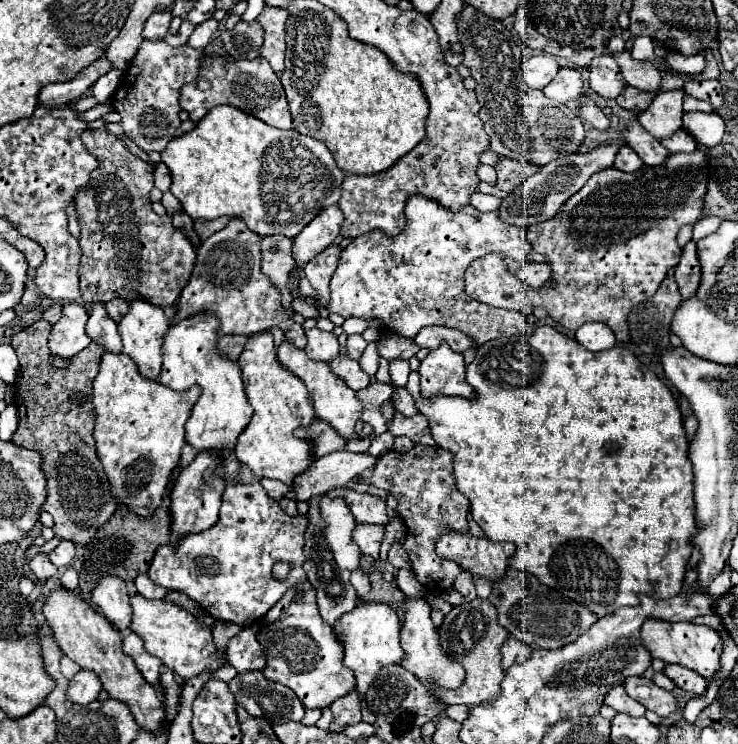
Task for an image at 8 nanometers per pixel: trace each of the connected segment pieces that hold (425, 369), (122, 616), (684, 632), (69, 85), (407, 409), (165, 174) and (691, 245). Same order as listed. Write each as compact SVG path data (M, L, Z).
M445 343L429 351L429 355L421 361L419 375L423 399L433 399L439 395L459 395L467 399L477 397L475 389L465 381L463 355L451 351Z
M101 577L101 581L97 581L95 589L91 591L91 601L117 629L123 631L129 627L131 605L125 581L119 577Z
M649 618L641 627L641 641L649 647L651 657L661 659L665 663L679 663L687 669L697 671L705 679L711 679L713 673L719 669L719 655L721 655L721 637L715 629L707 625L695 623L667 623L661 619Z
M101 57L101 59L93 61L91 65L87 65L85 69L81 69L81 73L77 73L77 77L73 77L71 81L45 85L45 89L41 89L41 93L39 93L39 103L45 109L55 109L59 105L65 105L71 99L83 95L85 89L89 89L91 83L97 81L97 77L105 75L109 69L111 69L111 63L105 57Z
M405 387L395 388L395 391L393 391L392 395L392 401L397 411L405 416L412 417L418 413L414 405L413 397Z
M159 163L159 165L155 167L155 187L165 193L165 191L169 191L169 185L171 185L169 167L167 167L165 163Z
M689 241L683 247L681 261L675 267L675 281L679 285L679 293L681 293L683 299L695 297L699 283L701 283L701 263L699 263L699 257L697 257L695 241Z

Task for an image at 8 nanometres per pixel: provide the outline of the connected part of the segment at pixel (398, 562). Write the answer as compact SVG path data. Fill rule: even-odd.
M394 542L388 553L388 561L397 569L412 570L409 557L399 542Z

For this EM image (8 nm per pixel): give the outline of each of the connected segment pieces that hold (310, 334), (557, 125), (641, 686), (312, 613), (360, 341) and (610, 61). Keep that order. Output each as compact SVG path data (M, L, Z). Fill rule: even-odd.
M317 327L313 329L307 329L305 331L307 335L307 347L305 347L305 353L315 359L315 361L331 361L339 355L339 341L333 333L327 333L327 331L321 331Z
M465 5L461 15L455 17L455 25L459 33L459 43L463 45L463 65L471 71L471 77L477 81L475 93L481 105L479 117L485 123L485 133L491 137L491 149L499 157L513 157L523 163L537 165L545 165L563 153L575 153L585 139L583 123L573 115L573 111L567 105L545 97L545 93L539 89L529 89L525 81L521 81L521 61L525 59L523 49L513 41L513 35L503 25L503 21L485 17L483 13L477 13L477 9L473 9L471 5Z
M629 677L629 681L625 681L625 689L633 699L637 699L649 711L655 711L661 717L667 717L677 709L675 697L669 691L657 687L651 679Z
M313 587L303 589L303 603L291 603L277 623L259 629L257 641L265 649L267 657L267 665L263 669L265 677L293 689L301 703L309 709L323 709L355 687L353 671L345 669L341 661L341 643L333 637L333 629L319 615Z
M349 335L347 337L347 355L353 357L353 359L361 359L363 351L367 347L367 341L361 337L361 335Z
M599 55L589 65L589 85L595 93L615 99L627 85L619 75L619 67L611 55Z

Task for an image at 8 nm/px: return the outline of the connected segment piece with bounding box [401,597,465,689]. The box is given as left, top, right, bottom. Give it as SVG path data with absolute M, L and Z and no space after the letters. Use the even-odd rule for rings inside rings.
M405 597L403 599L403 613L405 613L405 619L403 619L403 629L401 629L401 647L407 653L407 657L403 661L403 667L407 671L411 671L419 681L433 681L433 683L437 683L439 687L445 687L445 689L459 687L463 677L465 677L465 671L459 663L449 661L445 657L445 653L441 651L435 625L429 617L431 605L425 599Z

